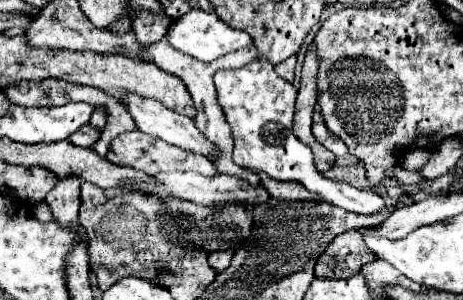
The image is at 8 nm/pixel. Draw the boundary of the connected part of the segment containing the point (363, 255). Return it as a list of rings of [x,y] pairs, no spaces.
[[[356,230],[338,234],[328,244],[324,254],[316,262],[316,278],[350,278],[360,268],[374,260],[374,254],[366,248],[362,234]]]

